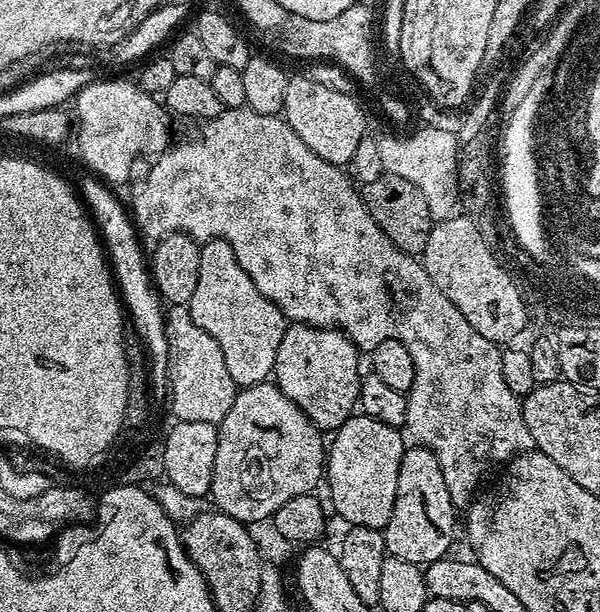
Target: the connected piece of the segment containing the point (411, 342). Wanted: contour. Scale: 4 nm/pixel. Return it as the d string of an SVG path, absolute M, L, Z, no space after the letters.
M249 108L223 110L220 116L209 119L203 126L206 127L202 130L202 138L190 138L179 146L171 145L169 149L153 159L154 167L151 168L146 183L139 188L138 195L134 198L134 210L132 206L137 229L145 237L147 234L148 237L154 238L153 240L158 240L163 236L179 233L199 243L208 242L211 238L222 238L232 248L232 252L236 252L236 260L240 268L244 268L252 284L256 284L256 288L264 297L281 308L283 315L291 323L305 322L308 326L337 328L362 352L374 350L376 344L380 344L386 338L400 340L400 344L408 348L414 361L414 383L406 399L408 416L405 429L408 434L410 430L411 436L414 437L413 441L417 445L426 446L436 456L436 460L440 460L440 468L444 472L444 484L448 484L448 492L452 496L455 507L465 507L475 497L474 489L478 486L478 477L489 462L506 464L511 458L534 449L528 424L524 424L521 401L509 390L508 384L504 381L504 372L500 372L502 350L495 343L480 336L480 332L476 332L476 328L472 328L472 324L464 320L460 308L456 308L456 304L452 304L452 300L448 300L448 296L444 296L444 292L436 288L436 284L428 276L426 267L415 255L404 253L392 244L392 240L388 240L388 236L384 236L376 220L372 220L372 216L366 211L361 193L356 189L355 183L339 167L320 160L320 156L316 156L316 152L312 152L312 148L308 148L308 144L304 144L304 140L300 140L296 132L292 132L292 128L281 116L261 114Z

